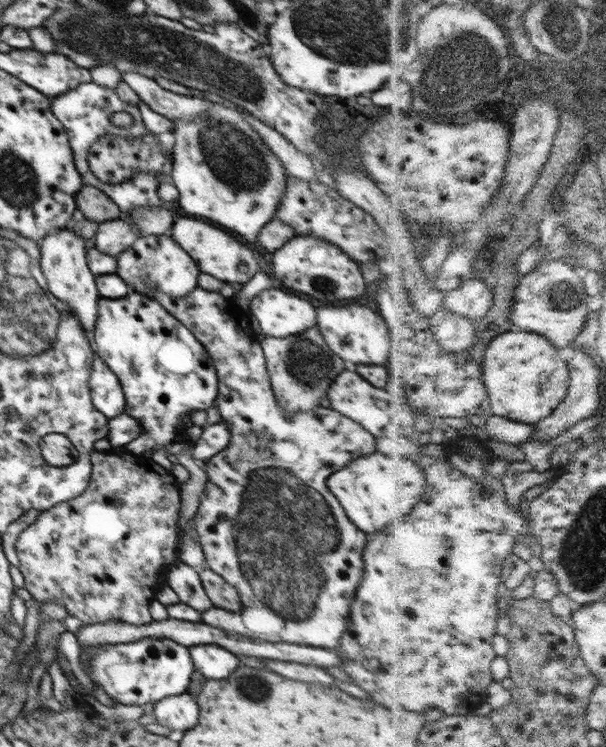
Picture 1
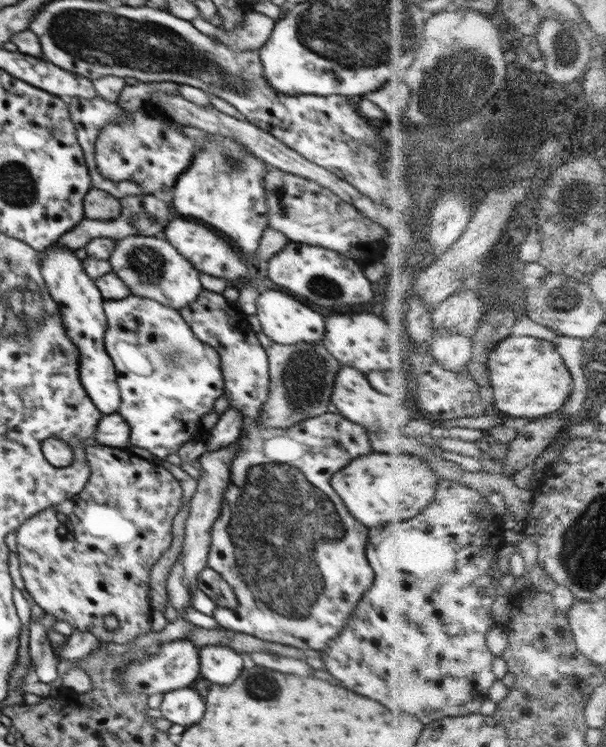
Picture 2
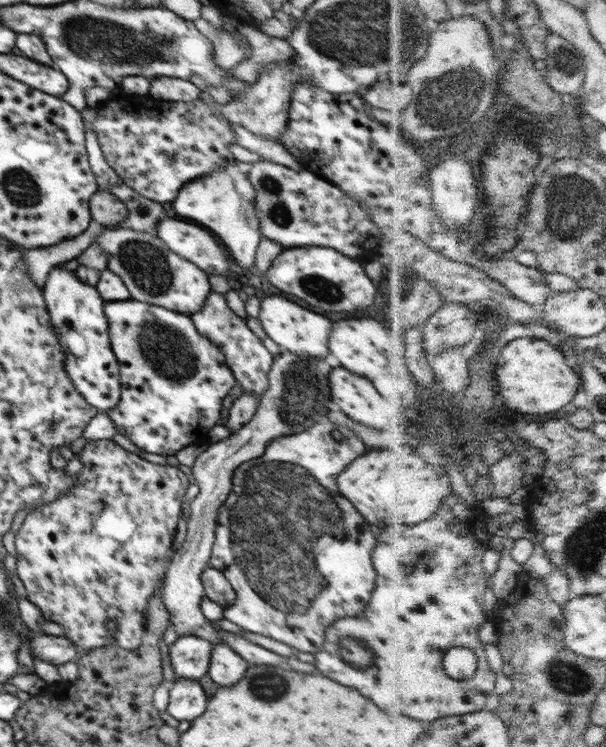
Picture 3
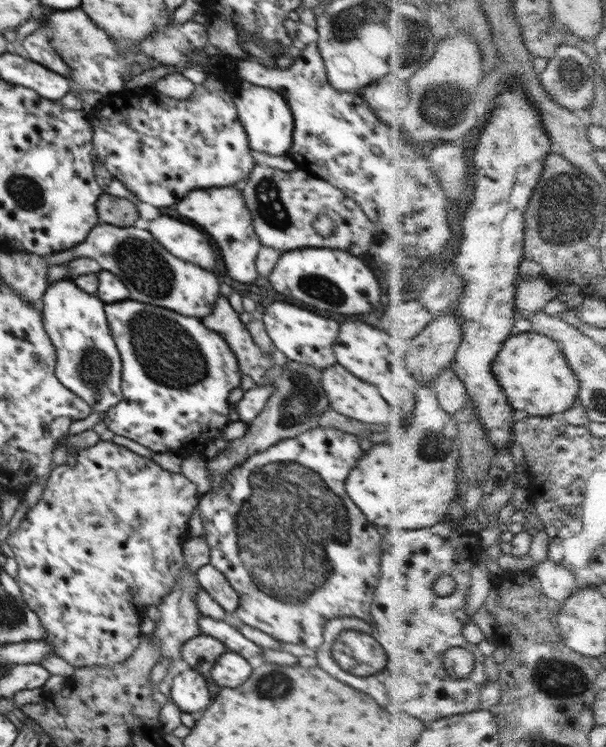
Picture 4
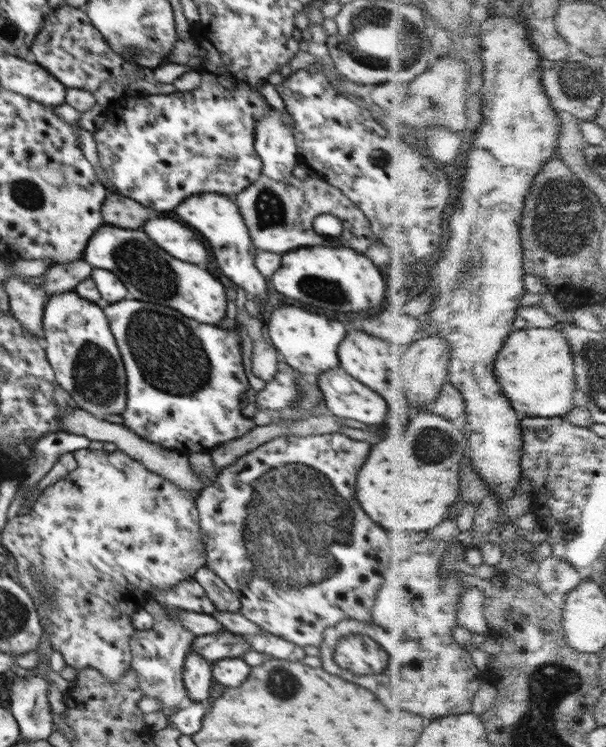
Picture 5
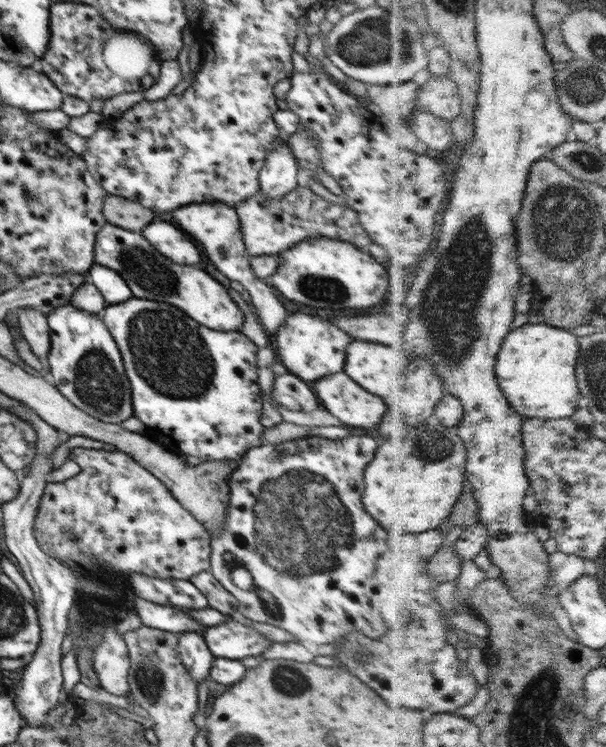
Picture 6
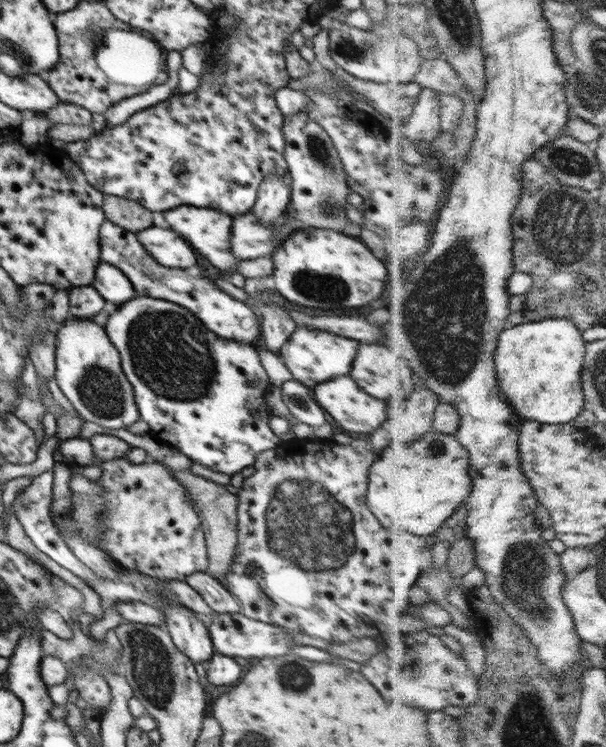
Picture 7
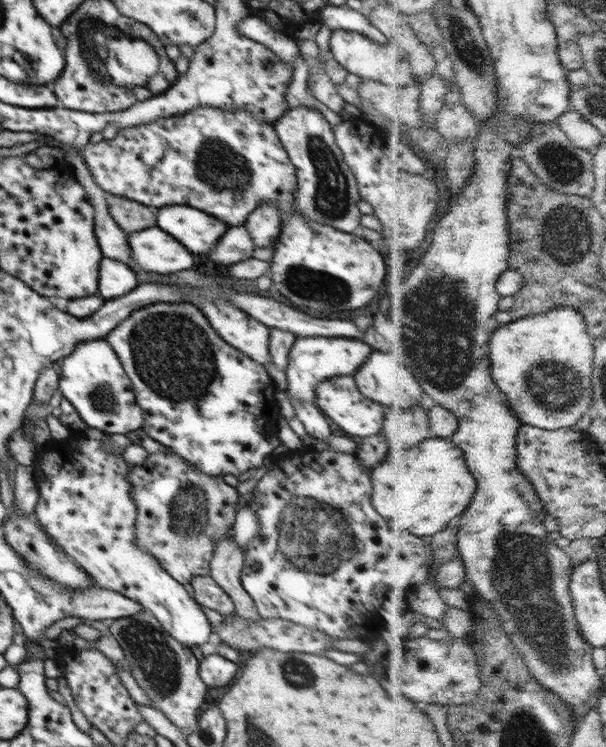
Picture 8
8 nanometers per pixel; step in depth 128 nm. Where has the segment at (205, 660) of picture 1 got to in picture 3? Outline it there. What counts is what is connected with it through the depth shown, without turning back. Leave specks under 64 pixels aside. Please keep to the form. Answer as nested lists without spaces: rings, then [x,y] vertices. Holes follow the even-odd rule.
[[[222,643],[211,649],[208,676],[220,686],[234,686],[244,676],[248,664],[232,648]]]

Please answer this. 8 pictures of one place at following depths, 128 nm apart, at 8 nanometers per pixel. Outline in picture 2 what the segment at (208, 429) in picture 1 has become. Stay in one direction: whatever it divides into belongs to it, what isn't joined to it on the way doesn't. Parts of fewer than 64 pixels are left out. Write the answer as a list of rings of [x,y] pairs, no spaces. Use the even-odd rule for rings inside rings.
[[[229,406],[222,414],[216,425],[208,430],[210,439],[204,441],[206,444],[206,451],[214,452],[220,450],[224,446],[230,446],[232,442],[239,440],[241,435],[242,423],[244,423],[244,416],[238,408]]]

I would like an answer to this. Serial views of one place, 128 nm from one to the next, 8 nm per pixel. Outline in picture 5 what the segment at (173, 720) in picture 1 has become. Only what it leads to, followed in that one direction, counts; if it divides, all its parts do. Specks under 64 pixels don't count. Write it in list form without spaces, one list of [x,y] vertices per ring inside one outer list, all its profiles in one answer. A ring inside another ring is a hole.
[[[190,650],[185,659],[182,675],[182,682],[184,682],[190,702],[207,700],[212,679],[212,663]]]

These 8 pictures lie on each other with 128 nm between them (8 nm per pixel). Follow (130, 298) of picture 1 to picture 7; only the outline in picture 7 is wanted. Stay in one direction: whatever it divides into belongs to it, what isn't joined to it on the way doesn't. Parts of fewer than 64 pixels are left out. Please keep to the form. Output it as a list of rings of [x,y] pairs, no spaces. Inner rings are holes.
[[[137,295],[118,305],[103,327],[120,353],[124,374],[133,386],[140,418],[148,424],[149,435],[157,441],[168,444],[192,461],[229,475],[253,466],[258,453],[274,449],[282,442],[281,437],[270,430],[272,410],[267,404],[266,393],[271,383],[262,368],[259,348],[254,344],[216,336],[182,306]]]

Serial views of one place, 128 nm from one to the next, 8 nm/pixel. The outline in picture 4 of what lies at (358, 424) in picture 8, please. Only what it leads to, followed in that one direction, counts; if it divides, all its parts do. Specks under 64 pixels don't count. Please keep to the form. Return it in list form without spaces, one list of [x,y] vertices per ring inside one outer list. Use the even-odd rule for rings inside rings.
[[[336,363],[336,366],[330,366],[322,372],[322,386],[326,391],[330,408],[344,414],[344,416],[356,418],[361,423],[384,424],[388,420],[404,420],[404,413],[408,412],[408,410],[402,409],[402,406],[400,409],[394,409],[393,404],[387,403],[380,396],[377,388],[374,388],[372,384],[368,384],[368,382],[362,382],[360,378],[356,378],[348,370],[338,366],[338,363]]]

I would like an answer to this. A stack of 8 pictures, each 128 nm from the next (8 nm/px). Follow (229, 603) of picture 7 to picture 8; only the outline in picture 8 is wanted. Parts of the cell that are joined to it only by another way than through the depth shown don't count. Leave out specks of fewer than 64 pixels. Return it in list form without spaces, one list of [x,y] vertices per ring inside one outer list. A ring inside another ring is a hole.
[[[196,576],[191,580],[192,595],[204,610],[212,610],[222,615],[234,613],[234,603],[224,589],[210,576]]]

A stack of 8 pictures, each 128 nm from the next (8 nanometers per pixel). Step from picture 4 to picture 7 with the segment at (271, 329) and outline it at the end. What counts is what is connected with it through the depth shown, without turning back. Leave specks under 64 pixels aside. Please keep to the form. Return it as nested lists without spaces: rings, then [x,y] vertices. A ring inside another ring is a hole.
[[[297,325],[288,341],[282,345],[280,353],[286,368],[292,373],[292,378],[312,390],[318,382],[348,375],[352,360],[358,353],[358,342],[312,327]]]

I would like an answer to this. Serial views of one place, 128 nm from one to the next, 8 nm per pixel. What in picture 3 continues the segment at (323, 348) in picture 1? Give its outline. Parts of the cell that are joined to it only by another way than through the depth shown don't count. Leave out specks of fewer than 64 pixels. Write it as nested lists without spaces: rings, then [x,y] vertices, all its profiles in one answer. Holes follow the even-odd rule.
[[[282,349],[279,355],[273,357],[268,375],[269,385],[260,398],[254,416],[240,430],[220,442],[211,444],[196,457],[191,466],[191,480],[198,484],[199,492],[191,502],[190,518],[187,519],[188,532],[184,543],[174,553],[160,590],[160,597],[170,613],[170,621],[178,636],[192,634],[192,630],[205,626],[208,622],[200,608],[202,597],[205,596],[201,575],[209,566],[219,509],[231,492],[234,471],[242,463],[262,456],[270,441],[302,432],[314,423],[322,421],[320,418],[326,416],[332,406],[328,382],[330,370],[332,368],[322,358],[298,356]]]

